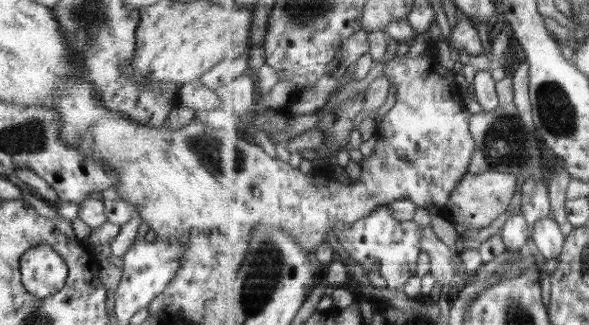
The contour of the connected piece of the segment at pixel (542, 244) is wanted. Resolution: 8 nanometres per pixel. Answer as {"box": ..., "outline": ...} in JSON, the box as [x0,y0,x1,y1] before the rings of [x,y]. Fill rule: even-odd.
{"box":[533,217,566,258],"outline":[[[555,217],[540,218],[540,221],[536,223],[533,239],[547,258],[558,258],[566,249],[566,233]]]}

